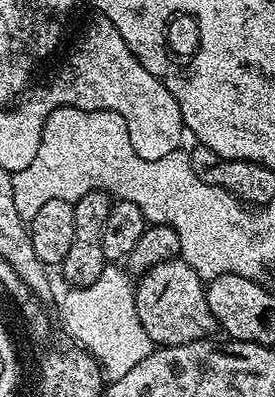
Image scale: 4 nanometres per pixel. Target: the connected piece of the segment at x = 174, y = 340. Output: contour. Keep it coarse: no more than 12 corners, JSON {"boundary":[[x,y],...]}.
{"boundary":[[181,257],[134,290],[155,345],[214,336],[205,280]]}

